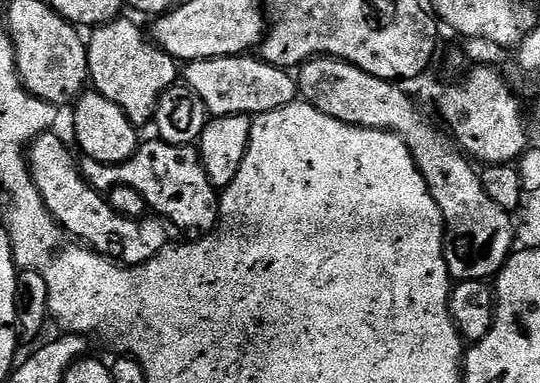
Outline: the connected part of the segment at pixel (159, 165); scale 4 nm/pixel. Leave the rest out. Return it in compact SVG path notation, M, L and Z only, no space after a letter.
M150 137L150 142L142 141L137 151L125 162L97 162L93 158L82 157L79 165L81 175L94 190L108 192L116 186L130 186L142 194L148 209L156 217L164 220L170 227L178 226L181 230L201 230L197 232L208 232L217 229L219 217L219 190L211 184L207 172L203 168L201 151L196 145L180 146L179 144L167 144L162 138Z

